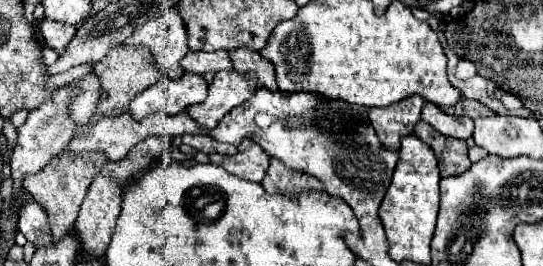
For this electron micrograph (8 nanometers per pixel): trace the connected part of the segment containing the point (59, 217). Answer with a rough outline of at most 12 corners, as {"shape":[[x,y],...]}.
{"shape":[[104,154],[58,156],[24,178],[54,244],[72,232]]}

